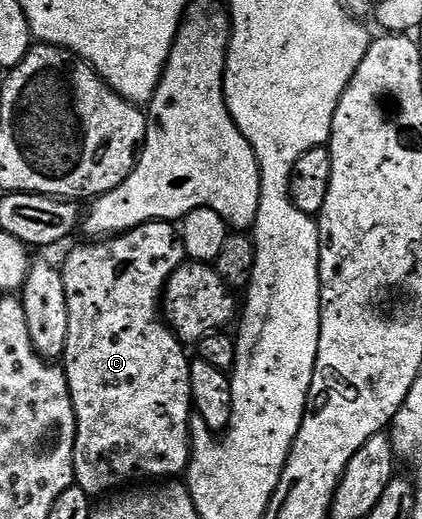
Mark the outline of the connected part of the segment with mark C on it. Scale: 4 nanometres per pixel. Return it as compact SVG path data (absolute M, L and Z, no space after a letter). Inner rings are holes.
M152 220L152 222L151 222L151 223L150 223L150 224L141 224L141 225L139 225L139 227L137 227L137 228L132 228L132 229L131 229L131 231L129 231L129 232L123 232L123 233L121 233L121 235L120 235L120 236L114 236L114 237L112 237L112 238L105 238L105 239L102 239L102 240L101 240L101 241L100 241L100 242L93 242L93 243L90 243L90 244L93 244L93 245L91 245L91 246L90 246L90 248L77 248L77 249L75 249L75 250L74 250L74 252L73 252L73 253L71 253L71 254L70 254L70 256L69 256L69 257L67 257L67 258L66 258L66 260L65 260L65 264L64 264L64 263L63 263L63 267L62 267L62 268L61 268L61 277L62 277L62 278L63 278L63 286L64 286L64 287L65 287L65 293L66 293L66 294L67 294L67 314L68 314L68 315L69 315L69 325L68 325L68 326L67 326L67 346L66 346L66 347L65 347L65 354L64 354L64 357L63 357L63 367L64 367L64 369L65 369L65 377L66 377L66 378L67 378L67 382L68 382L68 383L69 383L69 389L70 389L70 390L71 390L71 402L72 402L72 403L73 403L73 405L74 405L74 406L75 406L75 418L76 418L76 419L77 419L77 437L76 437L76 438L75 438L75 450L74 450L74 451L73 451L73 475L74 475L74 477L75 477L75 484L76 484L76 487L79 487L79 488L81 488L81 489L83 489L83 490L84 490L84 491L85 491L85 493L86 493L86 494L87 494L87 495L89 495L89 497L91 497L91 498L97 498L97 496L101 496L101 495L102 495L102 496L101 496L101 497L104 497L104 496L105 496L105 495L106 495L106 494L109 494L109 493L112 493L112 492L113 492L113 491L114 491L114 490L117 490L117 489L120 489L120 488L121 488L121 487L122 487L122 486L125 486L125 485L121 485L121 486L120 486L120 484L125 484L125 483L127 483L127 482L128 482L128 480L137 480L137 481L133 481L133 482L161 482L161 481L164 481L164 480L165 480L165 479L166 479L166 478L177 478L177 477L180 477L180 476L177 476L177 475L179 475L179 474L180 474L180 472L181 472L181 475L182 475L182 473L184 473L184 472L185 472L185 471L186 471L186 469L188 469L188 466L189 466L189 461L190 461L190 421L191 421L191 413L192 413L192 412L193 412L193 411L194 411L194 406L193 406L193 395L192 395L192 394L191 394L191 374L190 374L190 373L189 373L189 366L190 366L190 363L191 363L191 360L190 360L190 357L188 357L188 358L187 358L187 357L185 357L185 352L184 352L184 350L185 350L185 351L186 351L186 349L185 349L185 348L184 348L184 347L183 347L183 344L182 344L182 341L180 341L180 340L178 340L178 339L177 339L177 337L176 337L176 336L174 336L174 334L173 334L173 330L172 330L172 328L170 328L170 327L169 327L169 325L168 325L168 324L166 324L166 323L165 323L165 321L164 321L164 319L161 319L161 318L159 318L159 309L160 309L160 308L161 308L161 307L162 307L162 304L163 304L163 297L164 297L164 294L165 294L165 284L166 284L166 283L167 283L167 281L169 281L169 279L170 279L170 278L171 278L171 274L175 274L175 270L176 270L176 269L177 269L177 268L180 268L180 267L181 267L181 265L182 265L182 264L184 264L184 263L186 263L186 260L187 260L187 257L186 257L186 255L185 255L185 247L184 247L184 246L183 246L183 242L182 242L182 241L181 241L181 237L180 237L180 235L179 235L179 232L178 232L178 229L177 229L177 228L176 228L176 227L174 227L174 225L173 225L173 224L172 224L172 223L170 223L170 221L168 221L168 220Z

